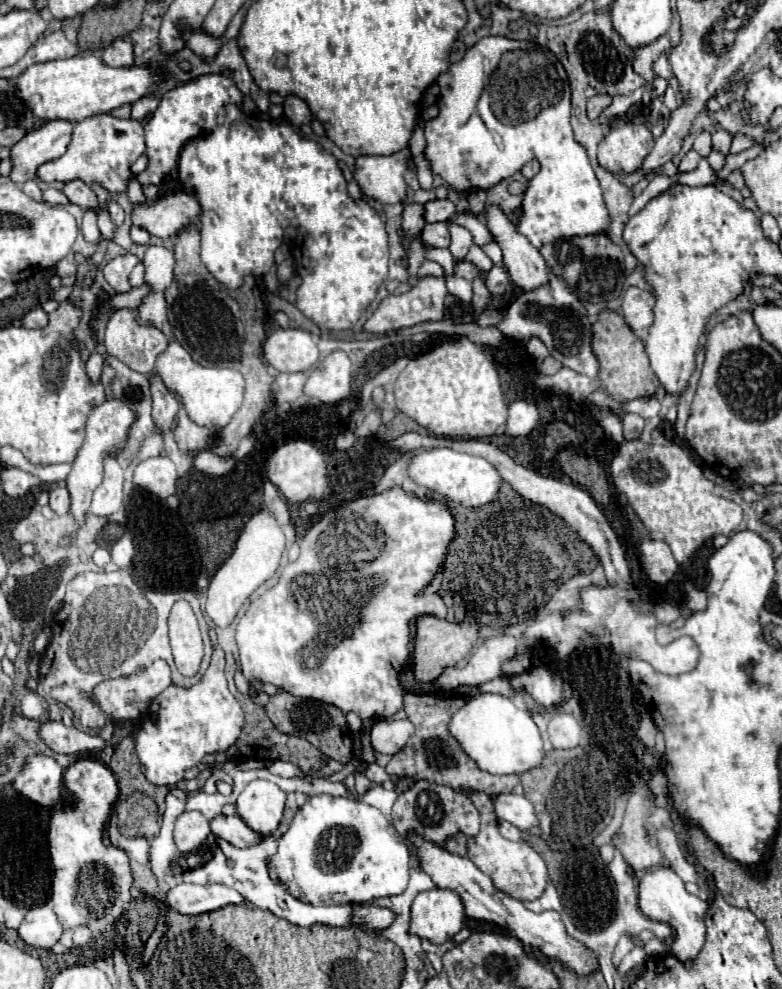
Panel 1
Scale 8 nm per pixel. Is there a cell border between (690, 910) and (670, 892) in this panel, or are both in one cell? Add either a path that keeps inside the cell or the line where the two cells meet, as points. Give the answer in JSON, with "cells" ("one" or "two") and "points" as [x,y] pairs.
{"cells":"one","points":[[682,897]]}

